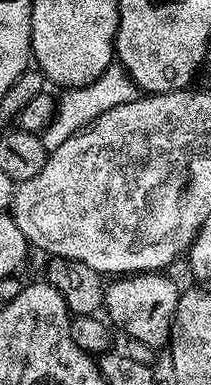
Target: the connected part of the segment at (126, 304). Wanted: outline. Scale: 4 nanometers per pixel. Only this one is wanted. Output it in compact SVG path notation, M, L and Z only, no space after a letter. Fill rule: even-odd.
M161 271L126 274L107 283L104 312L118 332L127 332L136 343L146 348L165 349L170 342L179 295L177 282L169 280Z

